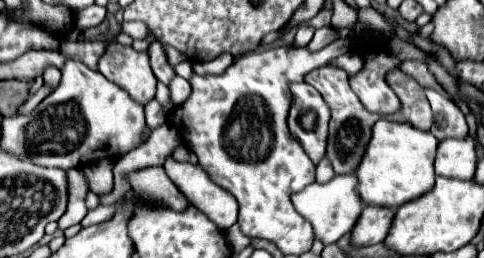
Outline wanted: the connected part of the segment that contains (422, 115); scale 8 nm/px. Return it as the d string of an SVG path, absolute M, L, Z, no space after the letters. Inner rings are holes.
M399 70L391 72L389 80L401 98L403 108L387 118L395 120L395 122L407 122L421 130L429 130L433 124L433 112L427 102L425 88L419 86L411 76L407 76L405 72L399 72Z

